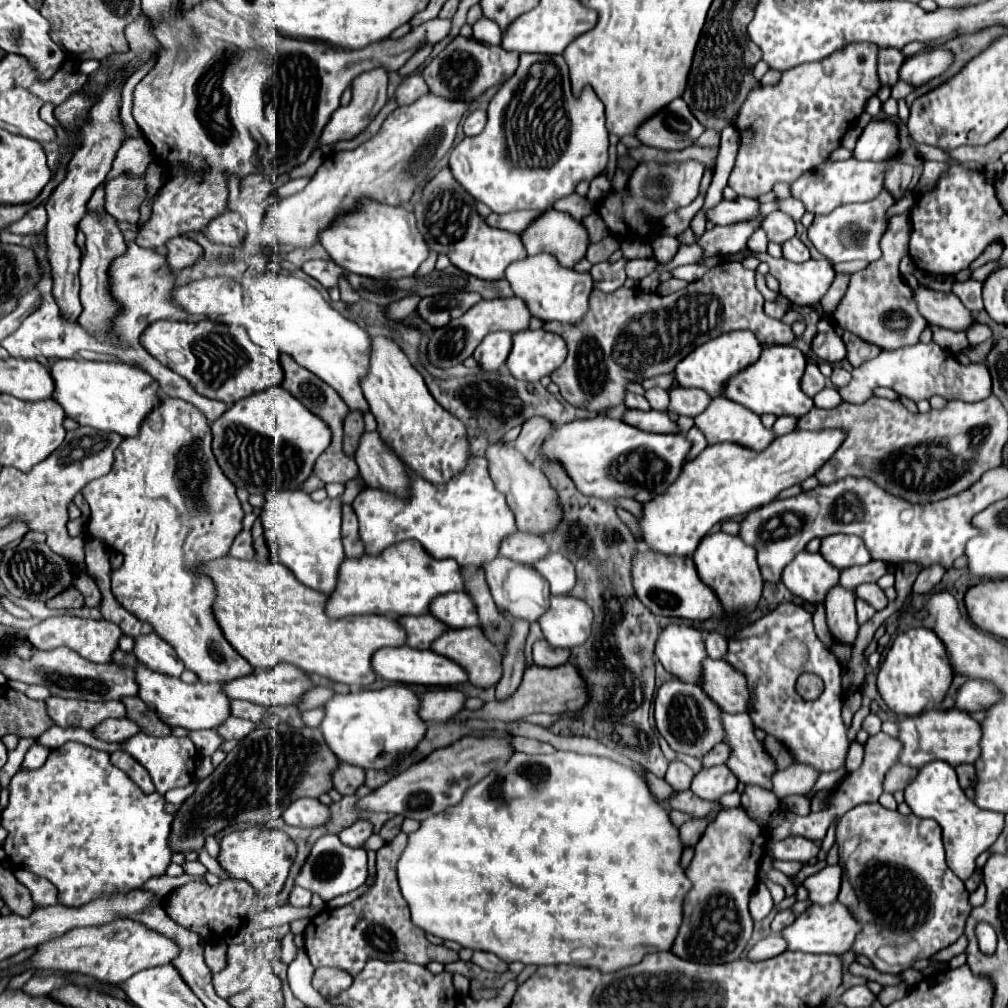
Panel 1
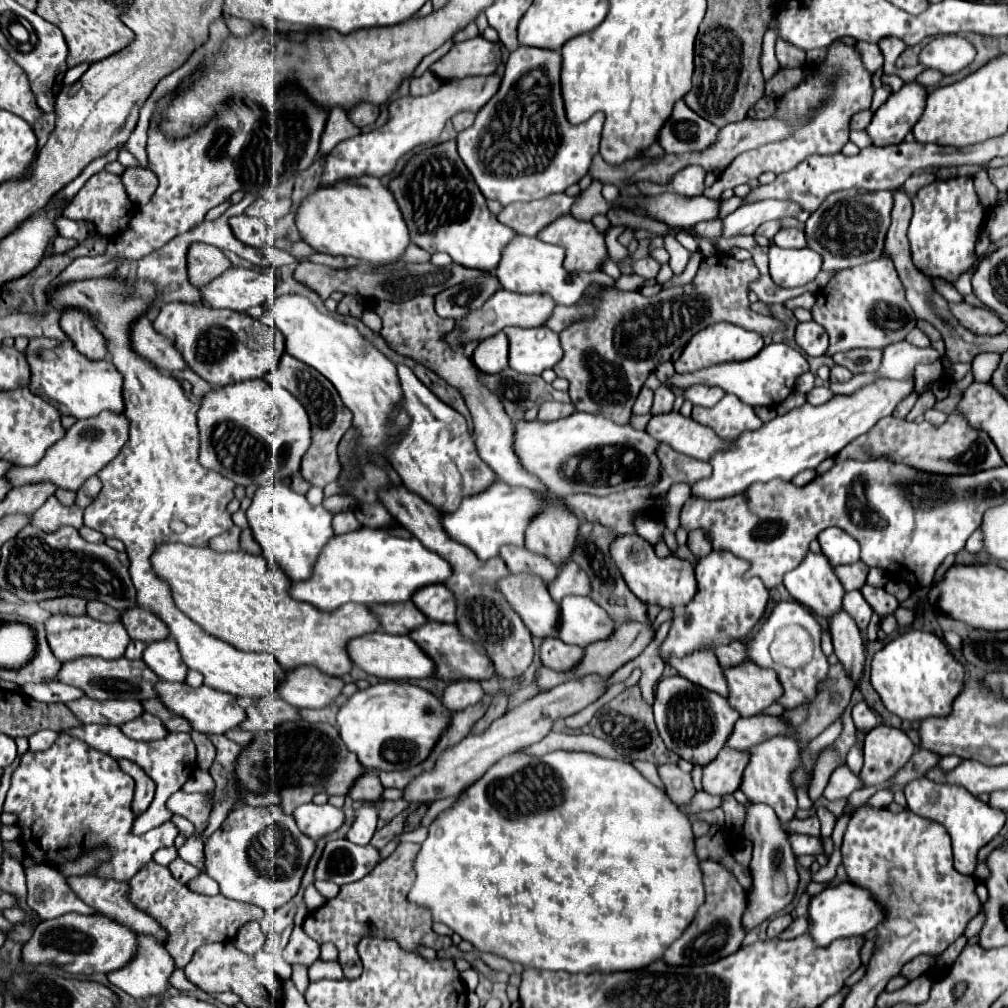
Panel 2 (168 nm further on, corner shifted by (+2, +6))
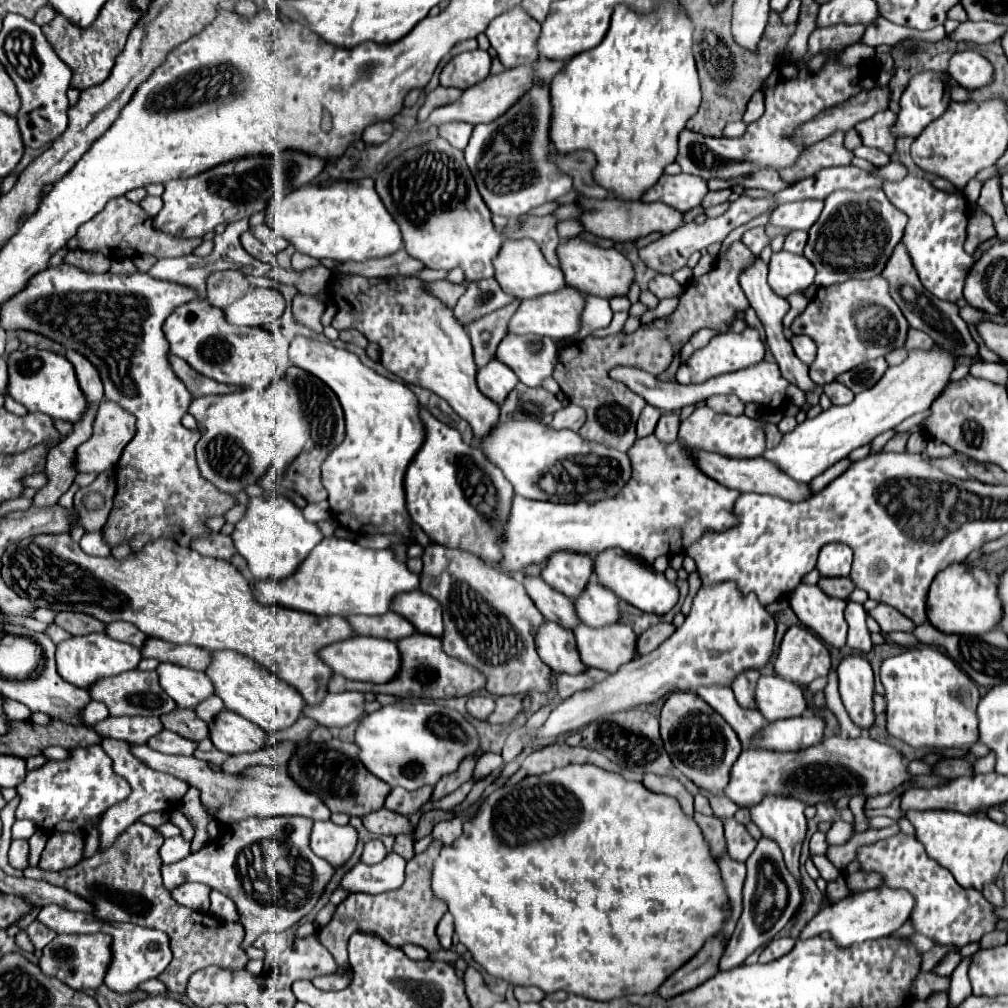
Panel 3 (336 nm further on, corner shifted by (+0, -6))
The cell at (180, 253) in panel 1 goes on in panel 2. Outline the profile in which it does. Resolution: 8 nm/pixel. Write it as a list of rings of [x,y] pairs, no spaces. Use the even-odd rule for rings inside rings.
[[[192,243],[188,247],[188,279],[194,287],[206,285],[212,277],[218,277],[226,269],[230,269],[230,261],[226,255],[208,243]]]

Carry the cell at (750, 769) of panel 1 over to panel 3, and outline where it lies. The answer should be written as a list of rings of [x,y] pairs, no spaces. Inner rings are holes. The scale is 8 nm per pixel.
[[[766,797],[760,805],[752,807],[752,821],[758,825],[764,837],[778,843],[784,853],[788,871],[796,877],[802,889],[800,877],[800,851],[806,837],[806,817],[802,801],[786,797]]]

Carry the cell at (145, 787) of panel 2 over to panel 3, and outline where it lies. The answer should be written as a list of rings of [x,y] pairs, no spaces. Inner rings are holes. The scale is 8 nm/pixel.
[[[132,823],[124,833],[120,833],[114,845],[96,851],[90,859],[84,859],[76,867],[66,871],[44,871],[40,867],[28,867],[24,871],[30,879],[40,879],[58,887],[64,887],[70,893],[86,899],[94,907],[94,915],[104,921],[128,921],[142,927],[160,929],[170,937],[172,945],[172,961],[168,969],[164,969],[158,979],[166,985],[170,993],[186,993],[186,983],[192,973],[198,969],[216,965],[230,971],[240,971],[246,967],[248,957],[240,949],[240,941],[244,939],[244,927],[240,923],[228,923],[214,919],[208,913],[196,913],[178,905],[172,895],[162,885],[160,875],[160,847],[164,839],[156,833],[154,827]]]

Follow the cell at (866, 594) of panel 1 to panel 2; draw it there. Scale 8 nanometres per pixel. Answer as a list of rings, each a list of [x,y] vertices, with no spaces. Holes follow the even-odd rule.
[[[864,585],[860,591],[862,591],[864,599],[870,603],[870,607],[874,609],[874,613],[878,613],[878,615],[892,615],[896,611],[896,607],[898,607],[896,597],[886,593],[882,587]]]

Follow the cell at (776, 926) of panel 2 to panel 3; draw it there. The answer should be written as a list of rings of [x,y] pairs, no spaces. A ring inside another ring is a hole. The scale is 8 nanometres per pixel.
[[[776,937],[776,939],[772,939],[772,941],[764,947],[764,951],[760,953],[760,961],[762,961],[762,963],[776,961],[776,959],[784,957],[792,947],[794,947],[794,939],[790,939],[790,937]]]

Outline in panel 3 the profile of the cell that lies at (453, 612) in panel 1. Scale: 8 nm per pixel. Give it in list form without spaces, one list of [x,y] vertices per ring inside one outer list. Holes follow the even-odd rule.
[[[420,591],[398,593],[398,597],[394,597],[394,603],[390,603],[390,611],[406,617],[418,633],[440,637],[444,631],[440,605],[430,595],[424,595]]]

